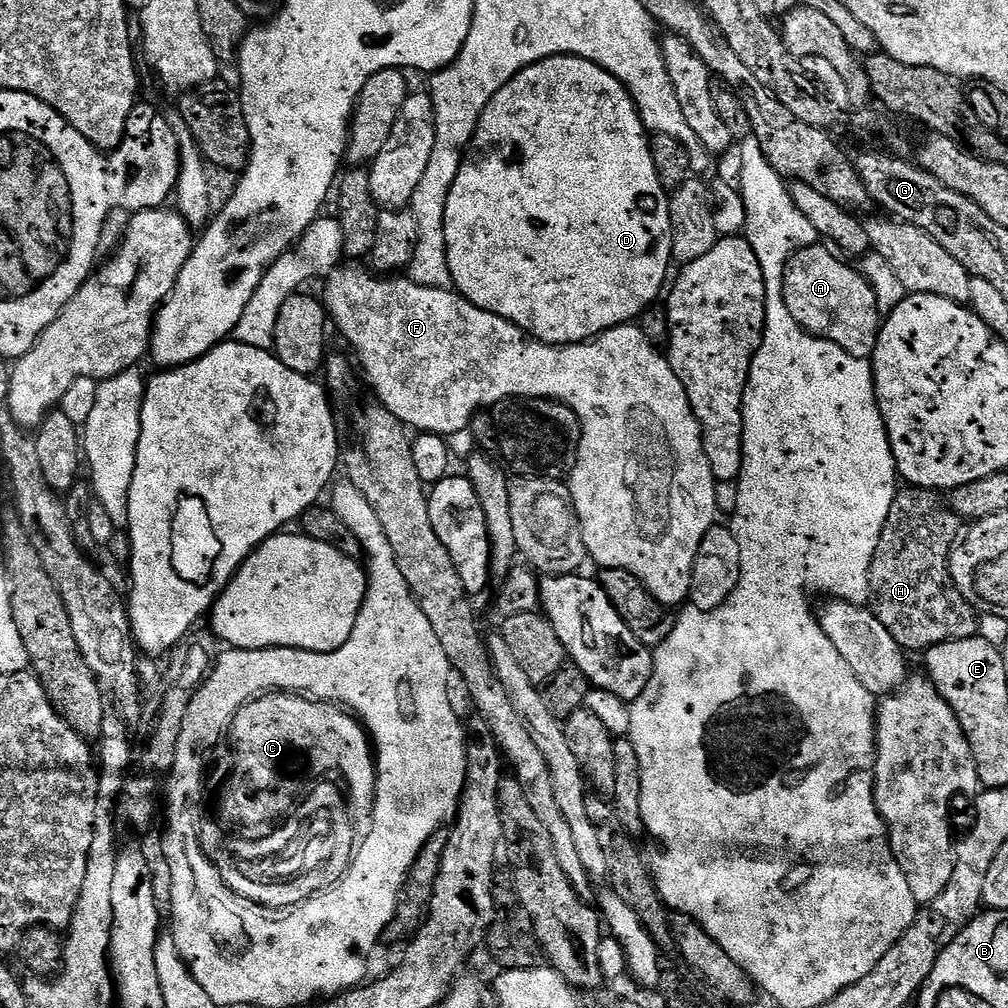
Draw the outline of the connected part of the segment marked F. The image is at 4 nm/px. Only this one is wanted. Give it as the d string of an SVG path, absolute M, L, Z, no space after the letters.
M348 262L348 263L345 263L345 264L344 264L344 265L343 265L343 266L341 266L341 267L339 267L339 268L336 268L336 269L335 269L335 270L333 270L333 271L332 271L332 272L331 272L331 274L330 274L330 275L328 275L328 276L327 276L327 278L326 278L326 279L325 279L325 280L324 280L324 281L323 281L323 284L324 284L324 296L323 296L323 295L322 295L322 303L323 303L323 305L324 305L324 307L325 307L325 309L326 309L326 311L327 311L327 313L328 313L328 315L329 315L329 317L330 317L330 320L331 320L331 323L332 323L332 324L333 324L333 325L334 325L334 328L335 328L335 331L336 331L336 328L337 328L337 330L338 330L338 331L340 331L340 332L341 332L341 334L342 334L342 335L344 335L344 336L345 336L345 338L346 338L346 339L348 339L348 344L349 344L349 346L350 346L350 347L352 347L352 348L353 348L353 350L354 350L354 351L356 351L356 356L357 356L357 357L356 357L356 356L355 356L355 359L356 359L356 360L357 360L357 361L358 361L358 364L359 364L359 360L358 360L358 359L360 359L360 364L361 364L361 365L360 365L360 364L359 364L359 367L360 367L360 368L361 368L361 369L362 369L362 372L363 372L363 368L362 368L362 367L364 367L364 372L365 372L365 374L366 374L366 375L368 375L368 380L369 380L369 382L370 382L370 383L372 383L372 388L373 388L373 390L374 390L374 391L376 391L376 396L375 396L375 399L376 399L376 400L377 400L377 401L379 401L379 403L381 403L381 404L383 404L383 406L384 406L384 408L385 408L385 409L386 409L386 410L390 410L390 414L394 414L394 418L398 418L398 419L399 419L399 420L401 420L401 422L402 422L402 423L403 423L403 424L404 424L404 425L405 425L405 426L407 426L407 427L408 427L408 428L409 428L409 429L412 429L412 430L415 430L415 428L417 428L417 429L416 429L416 430L415 430L415 431L416 431L416 432L417 432L417 433L420 433L420 434L427 434L427 435L430 435L430 436L443 436L443 437L445 437L445 438L447 438L447 437L449 437L449 436L453 436L453 434L455 434L455 432L463 432L463 431L465 431L465 429L467 429L467 426L468 426L468 424L469 424L469 423L470 423L470 422L471 422L471 420L472 420L472 416L473 416L473 415L475 415L475 413L476 413L476 412L479 412L479 411L481 411L481 410L488 410L488 409L491 409L491 407L492 407L492 405L494 405L494 404L496 404L496 403L497 403L497 402L498 402L498 401L500 401L500 400L511 400L511 399L513 399L513 398L531 398L531 399L533 399L533 400L554 400L554 401L556 401L556 403L558 403L558 404L565 404L565 405L566 405L566 407L568 407L568 408L569 408L569 409L570 409L570 410L574 410L574 414L578 414L578 422L579 422L579 423L580 423L580 449L579 449L579 450L578 450L578 454L577 454L577 455L576 455L576 464L575 464L575 466L573 466L573 467L572 467L572 471L571 471L571 473L570 473L570 479L569 479L569 480L568 480L568 481L567 481L567 486L568 486L568 493L569 493L569 494L570 494L570 495L571 495L571 496L572 496L572 505L573 505L573 506L574 506L574 510L575 510L575 511L576 511L576 513L577 513L577 514L578 514L578 518L579 518L579 519L580 519L580 529L581 529L581 530L582 530L582 538L583 538L583 539L584 539L584 545L585 545L585 546L586 546L586 550L587 550L587 551L588 551L588 556L589 556L589 557L590 557L590 560L591 560L591 563L592 563L592 560L593 560L593 562L594 562L594 563L596 563L596 564L600 564L600 565L599 565L599 567L600 567L600 568L601 568L601 569L606 569L606 568L617 568L617 569L618 569L618 570L626 570L626 571L627 571L627 572L629 572L629 573L630 573L630 574L634 574L634 578L638 578L638 582L642 582L642 586L646 586L646 590L650 590L650 594L654 594L654 598L658 598L658 602L662 602L662 603L663 603L663 604L667 604L667 605L669 605L669 606L675 606L675 604L680 604L680 603L681 603L681 604L680 604L680 605L683 605L683 604L684 604L684 603L685 603L685 601L687 601L687 600L688 600L688 595L689 595L689 594L690 594L690 586L691 586L691 585L692 585L692 571L693 571L693 570L694 570L694 558L698 558L698 546L702 546L702 538L706 538L706 534L707 534L707 533L708 533L708 532L709 532L709 531L710 531L710 530L711 530L711 528L712 528L712 527L713 527L713 526L714 526L714 525L715 525L715 524L716 524L716 523L717 523L717 520L718 520L718 513L717 513L717 510L716 510L716 508L715 508L715 486L716 486L716 484L717 484L717 481L716 481L716 479L715 479L715 478L714 478L714 474L713 474L713 473L712 473L712 471L711 471L711 470L710 470L710 458L706 458L706 454L705 454L705 453L704 453L704 432L703 432L703 431L702 431L702 430L701 430L701 428L700 428L700 423L699 423L699 422L698 422L698 418L697 418L697 417L696 417L696 415L695 415L695 414L694 414L694 410L693 410L693 409L692 409L692 407L691 407L691 406L690 406L690 398L686 398L686 390L685 390L685 389L684 389L684 387L683 387L683 386L682 386L682 382L681 382L681 381L680 381L680 379L679 379L679 378L678 378L678 374L674 374L674 370L673 370L673 369L672 369L672 367L671 367L671 366L670 366L670 362L669 362L669 361L668 361L668 357L667 357L667 355L665 355L665 353L664 353L664 352L663 352L663 351L661 351L661 349L658 349L658 348L655 348L655 347L654 347L654 345L652 345L652 343L651 343L651 342L650 342L650 341L649 341L649 340L648 340L648 339L647 339L647 338L646 338L646 334L642 334L642 330L641 330L641 329L640 329L640 328L639 328L639 326L637 326L637 325L636 325L636 324L635 324L635 323L630 323L630 324L620 324L620 325L619 325L619 326L618 326L618 327L616 327L616 328L611 328L611 329L610 329L610 330L606 330L606 331L605 331L605 332L603 332L603 334L602 334L602 335L600 335L600 336L593 336L593 337L592 337L592 339L591 339L591 340L586 340L586 341L584 341L584 343L582 343L582 344L562 344L562 345L559 345L559 344L544 344L544 343L542 343L542 342L541 342L541 340L534 340L534 339L532 339L532 337L531 337L531 336L529 336L529 335L528 335L528 333L527 333L527 332L524 332L524 331L523 331L523 330L522 330L522 329L520 329L520 328L519 328L519 327L518 327L518 326L514 326L514 325L513 325L513 324L512 324L512 323L511 323L511 322L510 322L510 321L508 321L508 320L507 320L507 319L506 319L506 318L502 318L502 317L501 317L501 316L499 316L499 315L498 315L498 314L490 314L490 313L489 313L489 312L487 312L487 311L486 311L486 310L482 310L482 309L481 309L481 308L479 308L479 307L478 307L478 306L474 306L474 305L473 305L473 304L472 304L472 303L471 303L471 302L469 302L469 301L468 301L468 299L466 299L466 298L465 298L465 296L461 296L461 295L460 295L460 293L459 293L459 292L457 292L457 291L455 291L455 290L453 290L453 289L452 289L452 288L430 288L430 287L428 287L428 286L418 286L418 285L417 285L417 284L415 284L415 283L414 283L414 281L412 281L412 280L410 280L410 279L408 279L408 277L407 277L407 275L404 275L404 274L377 274L377 273L376 273L376 272L375 272L375 271L372 271L372 270L369 270L369 269L368 269L368 268L367 268L367 267L365 267L365 268L366 268L366 269L364 269L364 268L359 268L359 266L358 266L358 265L356 265L356 264L359 264L359 263L356 263L356 262Z

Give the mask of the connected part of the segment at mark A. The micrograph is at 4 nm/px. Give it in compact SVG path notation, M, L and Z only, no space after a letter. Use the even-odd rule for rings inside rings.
M820 242L793 252L784 268L786 310L811 336L842 346L846 354L868 358L876 348L882 313L876 308L874 292L866 278L853 265L851 268L843 262L848 263Z

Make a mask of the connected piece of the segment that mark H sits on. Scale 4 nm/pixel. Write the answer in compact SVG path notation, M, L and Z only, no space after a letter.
M908 486L897 491L894 502L890 506L890 514L886 518L886 526L882 530L882 538L878 542L878 550L870 562L868 571L868 590L870 608L876 613L878 622L890 630L894 642L909 653L923 653L942 642L961 640L977 635L975 608L962 598L962 594L952 585L952 577L948 575L948 557L952 555L954 545L961 535L962 521L952 513L943 499L940 500L935 491Z

